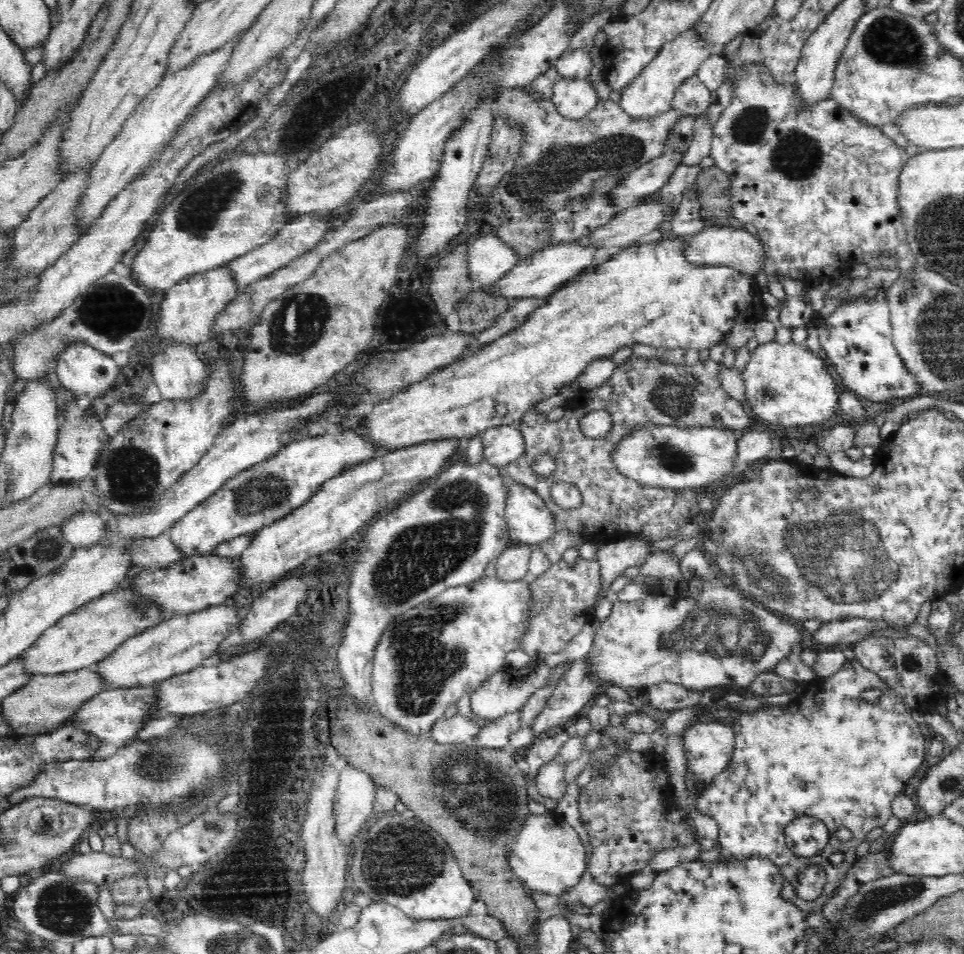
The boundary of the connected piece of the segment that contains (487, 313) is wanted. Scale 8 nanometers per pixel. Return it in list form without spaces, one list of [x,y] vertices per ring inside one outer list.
[[[475,285],[474,288],[454,307],[454,313],[460,318],[461,332],[474,334],[494,326],[496,318],[504,314],[512,304],[506,295],[488,291],[487,286]]]

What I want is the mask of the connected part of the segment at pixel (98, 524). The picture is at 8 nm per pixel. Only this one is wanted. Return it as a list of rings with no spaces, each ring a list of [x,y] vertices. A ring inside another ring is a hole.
[[[78,512],[68,520],[64,520],[60,527],[64,531],[66,541],[70,541],[70,544],[77,549],[90,547],[99,541],[105,529],[105,521],[95,512]]]

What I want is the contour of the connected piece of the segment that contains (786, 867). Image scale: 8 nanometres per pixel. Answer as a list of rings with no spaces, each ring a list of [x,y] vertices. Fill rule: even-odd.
[[[856,658],[846,662],[836,674],[826,678],[815,676],[805,686],[808,690],[804,696],[810,696],[810,701],[806,700],[807,704],[803,706],[800,701],[794,701],[788,705],[765,705],[755,712],[735,713],[730,724],[736,733],[732,762],[700,789],[702,792],[696,800],[696,811],[714,820],[720,829],[719,845],[736,861],[762,859],[774,864],[782,873],[782,898],[808,916],[812,912],[823,912],[824,904],[840,890],[840,884],[846,881],[845,877],[857,859],[856,847],[865,841],[866,834],[874,828],[882,828],[892,818],[893,801],[907,791],[905,779],[912,777],[924,760],[926,740],[919,724],[912,718],[910,705],[875,672],[866,670]],[[868,689],[882,691],[878,702],[867,702],[860,697],[860,693]],[[806,815],[824,823],[830,836],[820,854],[809,859],[797,856],[788,847],[785,834],[792,820]],[[840,826],[852,831],[854,838],[841,842],[837,837]],[[808,864],[822,866],[829,875],[822,896],[812,902],[798,898],[792,888],[798,870]]]

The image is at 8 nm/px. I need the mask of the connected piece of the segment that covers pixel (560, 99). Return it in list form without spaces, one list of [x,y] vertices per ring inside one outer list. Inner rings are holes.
[[[559,78],[553,86],[552,104],[560,116],[568,120],[582,120],[599,100],[590,78],[584,80]]]

